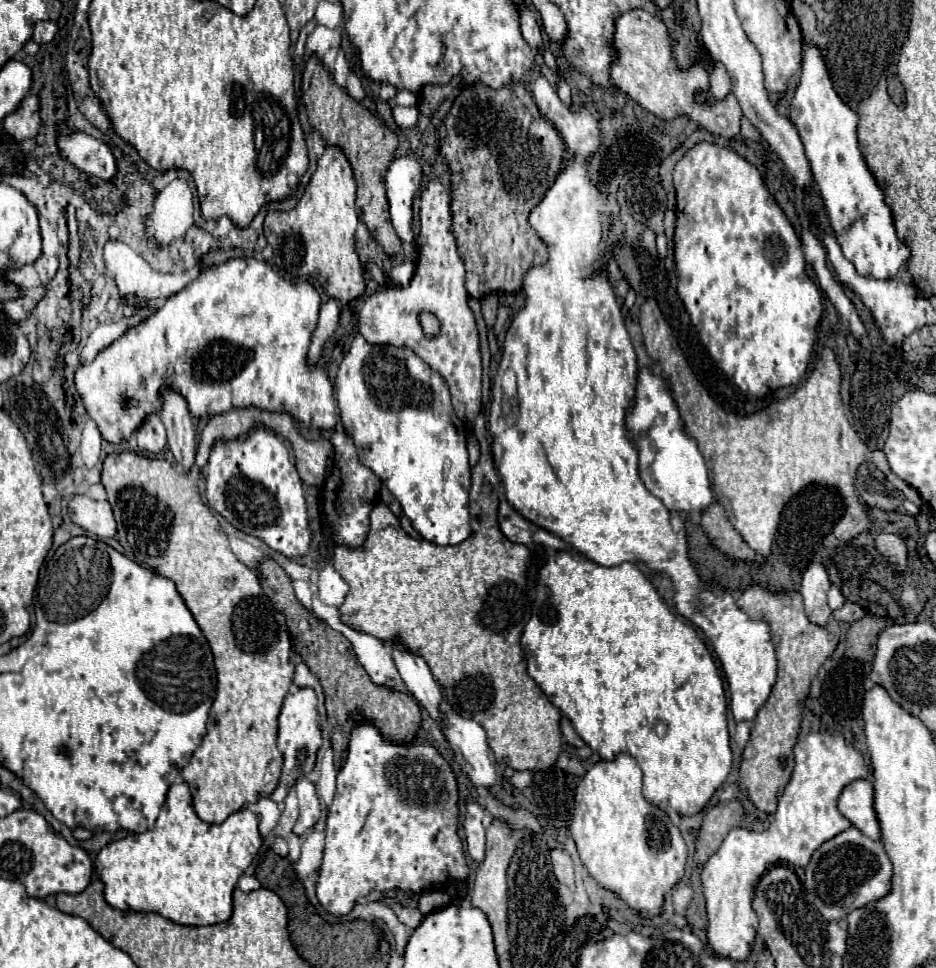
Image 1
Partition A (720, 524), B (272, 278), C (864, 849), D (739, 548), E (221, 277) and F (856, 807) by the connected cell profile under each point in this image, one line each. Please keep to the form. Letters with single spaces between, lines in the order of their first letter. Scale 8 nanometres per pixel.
A D
B E
C
F

